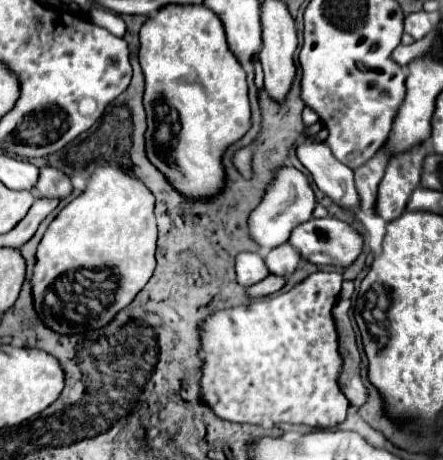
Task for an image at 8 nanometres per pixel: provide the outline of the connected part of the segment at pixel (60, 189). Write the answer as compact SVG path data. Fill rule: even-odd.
M42 167L36 183L36 191L38 191L38 197L44 197L44 199L66 199L72 191L72 185L62 171L54 167Z

